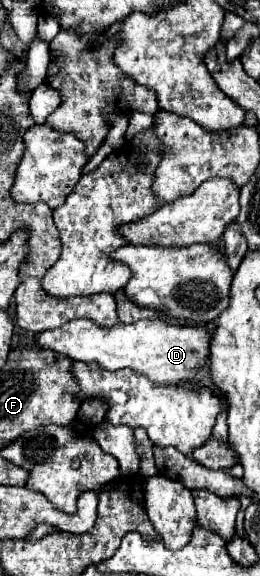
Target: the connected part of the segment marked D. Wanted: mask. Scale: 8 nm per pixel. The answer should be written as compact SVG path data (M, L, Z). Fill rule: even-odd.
M74 319L64 327L36 335L36 343L40 347L56 349L58 353L70 355L74 361L98 363L108 371L128 367L140 375L146 375L154 385L178 385L192 381L192 377L208 365L210 341L212 333L200 325L172 325L162 319L144 319L132 325L120 323L110 329L102 329L88 319Z

